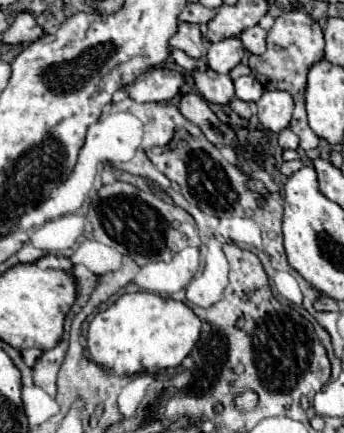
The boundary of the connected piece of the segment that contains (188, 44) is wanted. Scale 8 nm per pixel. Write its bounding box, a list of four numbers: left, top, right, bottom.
[171,23,205,57]

